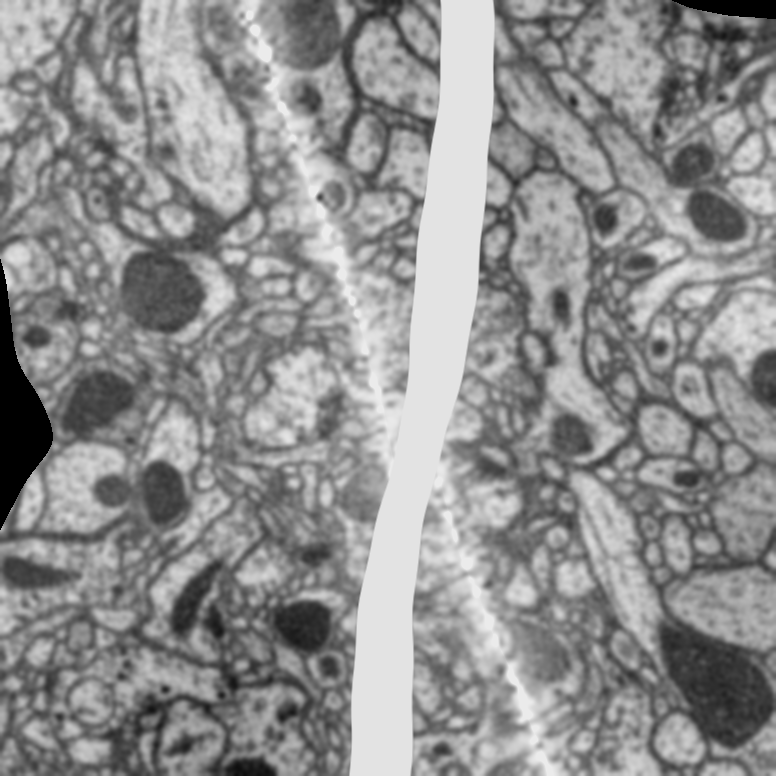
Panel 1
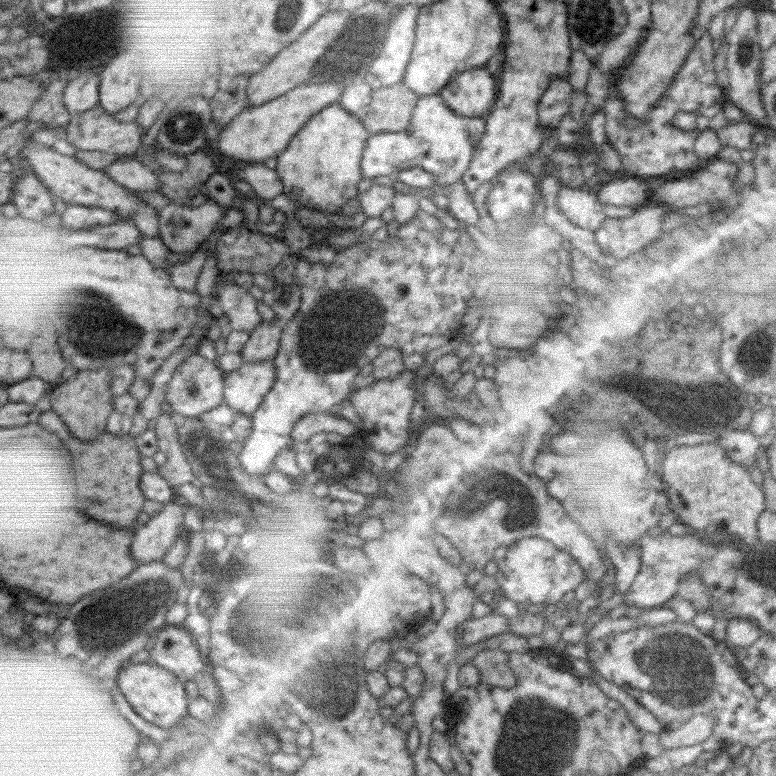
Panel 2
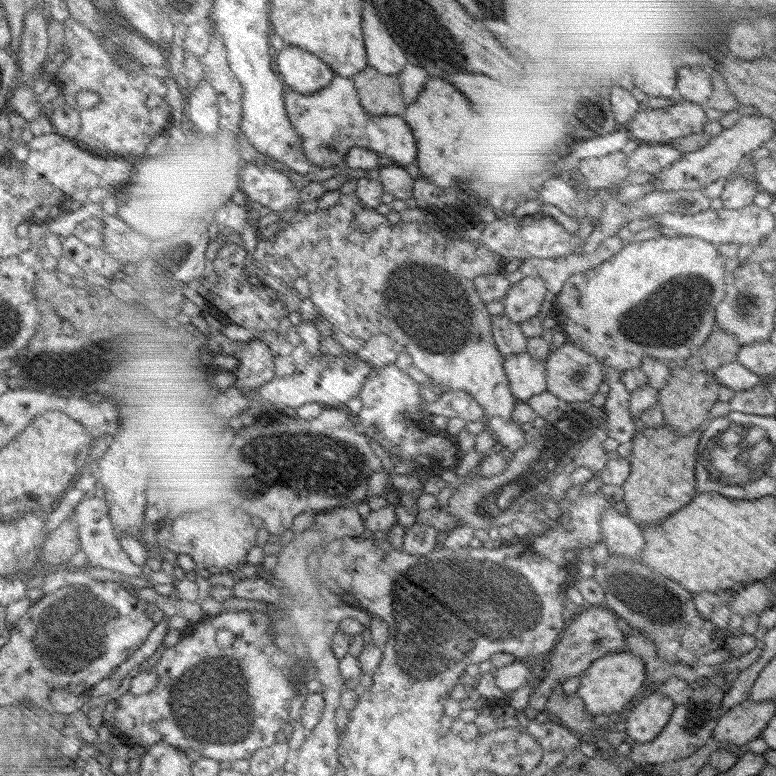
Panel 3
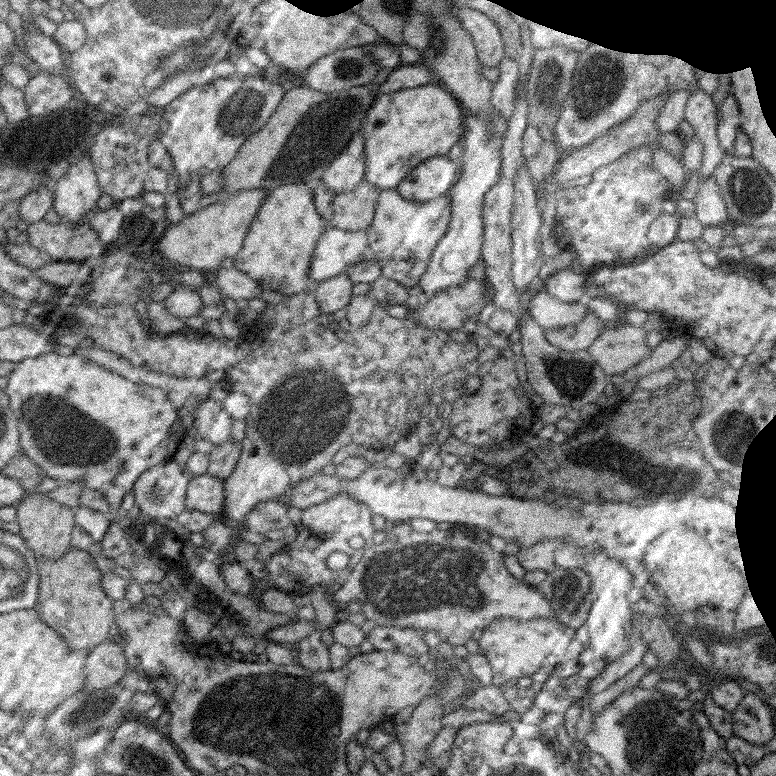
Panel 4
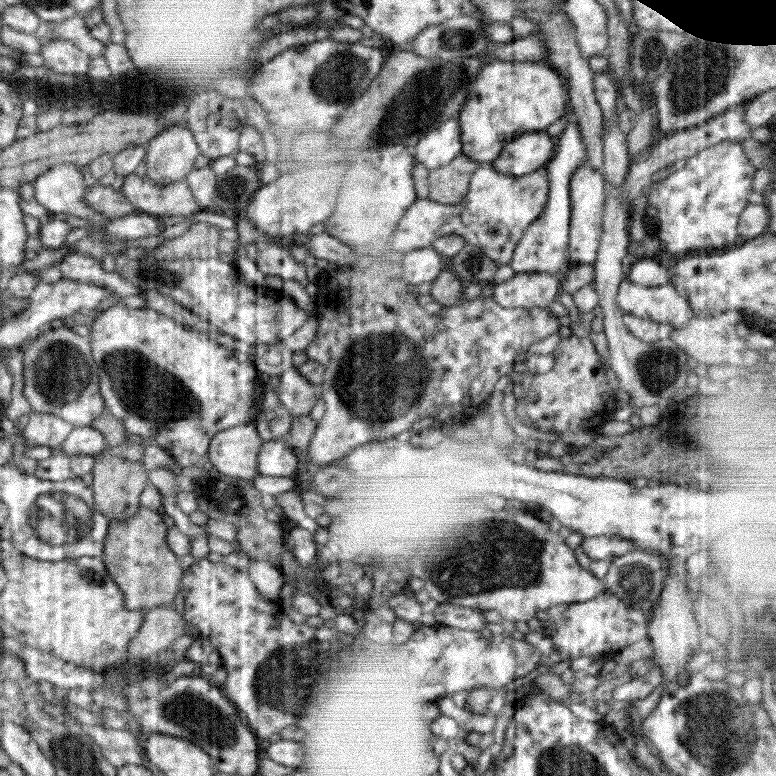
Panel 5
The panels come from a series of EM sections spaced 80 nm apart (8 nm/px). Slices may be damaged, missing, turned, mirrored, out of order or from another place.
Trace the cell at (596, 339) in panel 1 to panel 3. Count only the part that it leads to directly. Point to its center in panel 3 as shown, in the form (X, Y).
(507, 335)

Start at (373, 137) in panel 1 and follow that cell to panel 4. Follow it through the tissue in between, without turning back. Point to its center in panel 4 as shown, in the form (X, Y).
(429, 180)

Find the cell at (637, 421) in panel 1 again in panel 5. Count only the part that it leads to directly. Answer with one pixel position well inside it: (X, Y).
(233, 452)

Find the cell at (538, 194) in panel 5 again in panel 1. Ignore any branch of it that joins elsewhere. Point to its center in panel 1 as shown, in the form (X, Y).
(408, 163)

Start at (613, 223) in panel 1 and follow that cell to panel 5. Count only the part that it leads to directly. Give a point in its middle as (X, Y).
(323, 247)

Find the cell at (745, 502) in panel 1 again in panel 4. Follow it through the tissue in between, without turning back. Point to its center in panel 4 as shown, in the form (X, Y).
(71, 602)

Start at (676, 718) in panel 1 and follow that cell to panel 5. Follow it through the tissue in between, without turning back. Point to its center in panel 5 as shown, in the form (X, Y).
(189, 771)

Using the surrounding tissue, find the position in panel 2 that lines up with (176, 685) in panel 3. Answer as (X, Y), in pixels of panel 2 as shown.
(574, 721)

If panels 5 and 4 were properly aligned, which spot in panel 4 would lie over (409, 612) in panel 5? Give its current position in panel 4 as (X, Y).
(345, 641)

